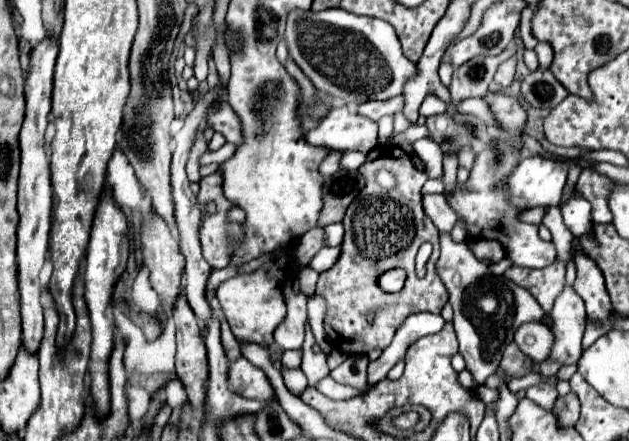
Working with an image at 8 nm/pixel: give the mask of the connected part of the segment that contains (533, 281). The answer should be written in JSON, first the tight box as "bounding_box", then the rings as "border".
{"bounding_box":[516,260,566,311],"border":[[[558,260],[543,269],[516,267],[516,285],[528,289],[534,299],[542,305],[542,309],[550,311],[554,299],[564,289],[564,275],[566,267]]]}

